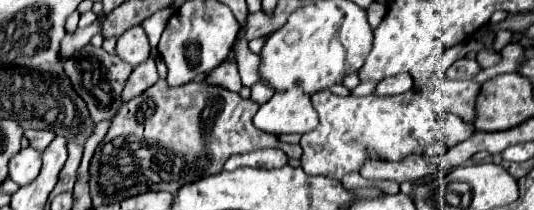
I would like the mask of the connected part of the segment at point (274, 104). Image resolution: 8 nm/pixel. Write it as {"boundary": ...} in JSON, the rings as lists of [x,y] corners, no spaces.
{"boundary":[[[277,92],[259,108],[253,122],[269,134],[305,134],[319,126],[317,112],[305,92]]]}

